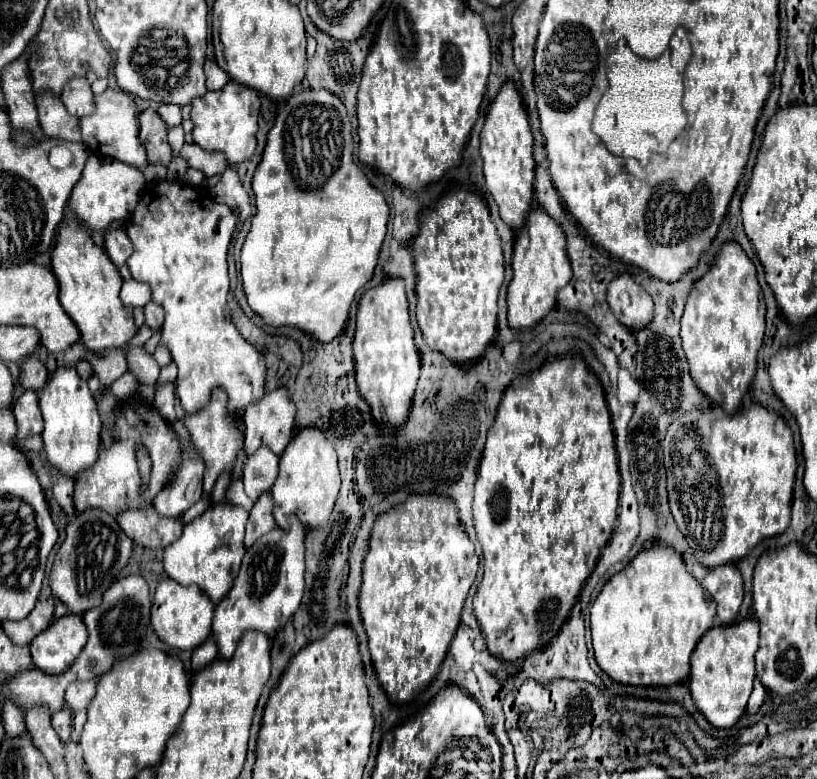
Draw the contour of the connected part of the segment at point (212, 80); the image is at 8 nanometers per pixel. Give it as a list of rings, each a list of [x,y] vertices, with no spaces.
[[[206,60],[204,72],[206,72],[206,88],[208,90],[222,90],[226,86],[226,82],[230,80],[228,74],[214,60]]]

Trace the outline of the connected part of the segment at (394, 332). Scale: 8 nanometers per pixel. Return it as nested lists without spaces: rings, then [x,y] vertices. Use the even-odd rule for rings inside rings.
[[[386,278],[378,288],[364,292],[356,316],[354,370],[360,394],[370,404],[374,418],[386,426],[400,426],[406,420],[416,390],[420,354],[412,334],[402,278]]]

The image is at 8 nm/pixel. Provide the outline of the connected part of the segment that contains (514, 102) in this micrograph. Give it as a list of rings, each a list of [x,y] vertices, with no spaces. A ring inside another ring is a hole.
[[[512,80],[504,82],[494,102],[488,106],[486,122],[480,132],[480,154],[484,160],[484,178],[488,192],[498,204],[502,220],[514,230],[518,230],[526,218],[526,212],[532,206],[536,164],[532,158],[532,132],[530,132],[528,114],[524,110],[518,88]]]

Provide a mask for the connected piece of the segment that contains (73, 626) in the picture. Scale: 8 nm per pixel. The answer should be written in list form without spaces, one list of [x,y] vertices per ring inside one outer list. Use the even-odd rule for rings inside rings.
[[[78,614],[56,618],[30,644],[32,664],[46,674],[62,674],[88,642],[88,632]]]

